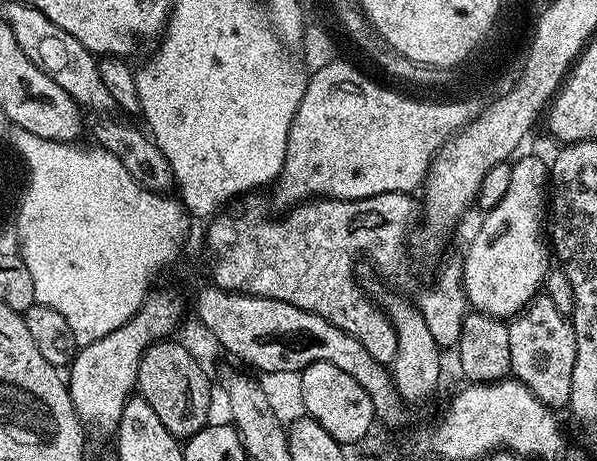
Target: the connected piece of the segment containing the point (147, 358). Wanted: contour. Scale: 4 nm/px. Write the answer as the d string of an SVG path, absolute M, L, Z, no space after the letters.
M174 338L157 340L140 358L137 395L146 399L148 406L156 410L160 422L173 436L189 438L211 419L210 416L210 380L198 360Z

